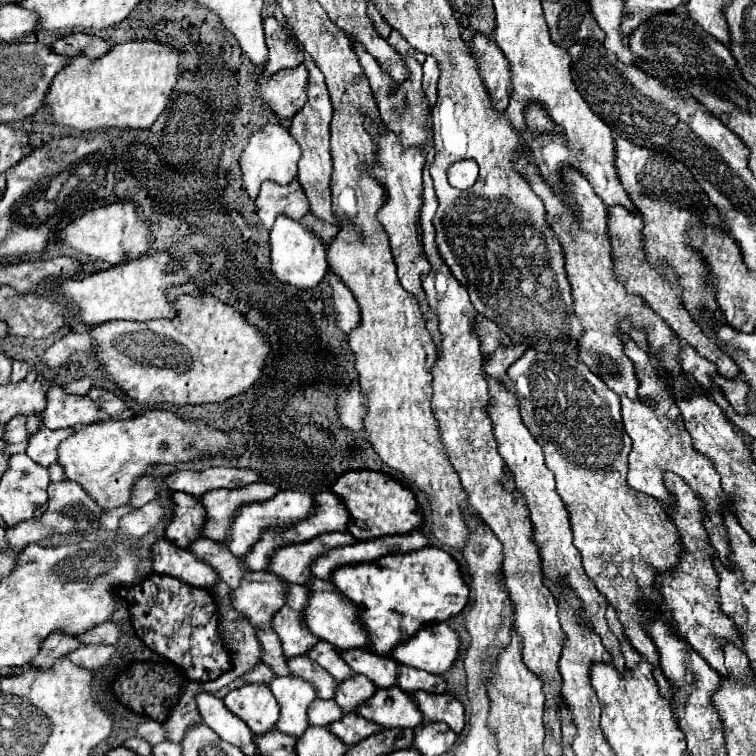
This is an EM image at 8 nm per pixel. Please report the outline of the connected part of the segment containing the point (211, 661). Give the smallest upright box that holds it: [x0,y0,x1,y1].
[118,574,232,680]

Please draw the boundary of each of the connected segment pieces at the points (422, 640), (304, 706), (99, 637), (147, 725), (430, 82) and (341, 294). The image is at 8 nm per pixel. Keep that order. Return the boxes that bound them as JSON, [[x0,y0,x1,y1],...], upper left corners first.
[[392,622,460,674],[270,676,316,736],[78,622,122,644],[138,720,168,746],[422,56,440,104],[328,274,360,334]]

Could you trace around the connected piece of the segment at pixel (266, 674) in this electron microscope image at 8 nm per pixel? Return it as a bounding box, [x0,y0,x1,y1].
[214,664,276,698]

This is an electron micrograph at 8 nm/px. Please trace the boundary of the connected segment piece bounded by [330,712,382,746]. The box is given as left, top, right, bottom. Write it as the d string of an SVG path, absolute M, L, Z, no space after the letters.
M352 712L352 714L344 714L342 720L332 722L330 724L330 732L334 736L338 736L346 746L354 746L374 734L378 734L382 730L382 726L378 726L376 722L370 722L366 718L362 718L360 714Z

